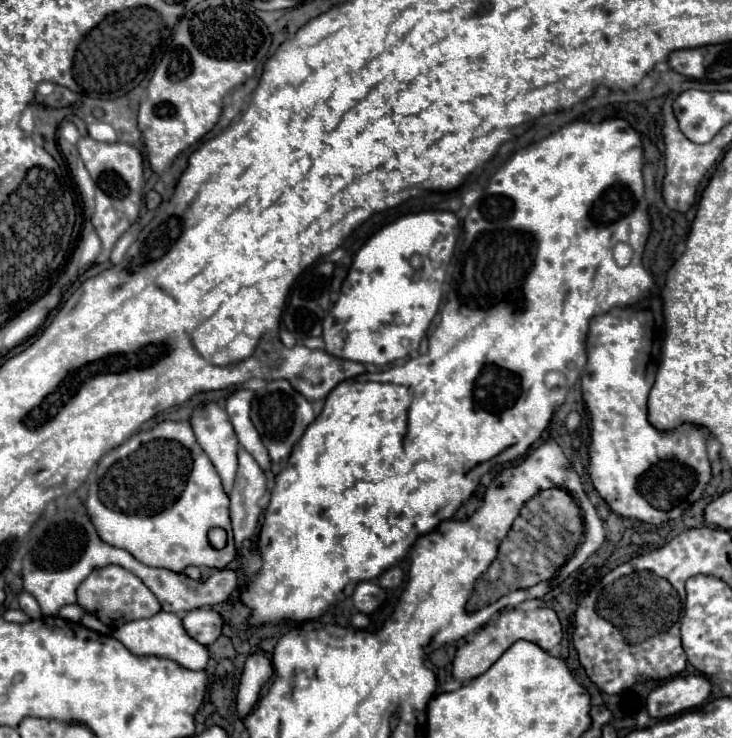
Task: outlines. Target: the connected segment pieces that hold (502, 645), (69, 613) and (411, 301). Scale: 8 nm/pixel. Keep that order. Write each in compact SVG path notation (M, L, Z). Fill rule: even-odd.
M548 607L534 609L534 611L522 611L522 609L502 611L500 615L490 619L490 623L472 641L458 647L454 663L452 663L452 677L462 683L476 679L484 671L488 671L492 667L492 663L496 663L500 659L500 655L518 639L526 639L530 643L536 643L544 651L552 651L552 647L558 645L562 639L562 627L560 627L556 613Z
M66 605L66 607L62 607L62 611L58 611L58 617L76 623L82 617L82 607L78 607L78 605Z
M424 211L416 215L404 215L394 223L382 227L366 245L356 253L348 277L342 283L340 299L336 301L330 314L324 319L324 343L326 351L340 359L350 359L358 363L388 365L402 359L418 349L432 317L440 305L440 289L444 283L446 267L454 253L460 233L460 221L450 211ZM418 253L424 257L424 269L416 271L410 265L410 257Z

